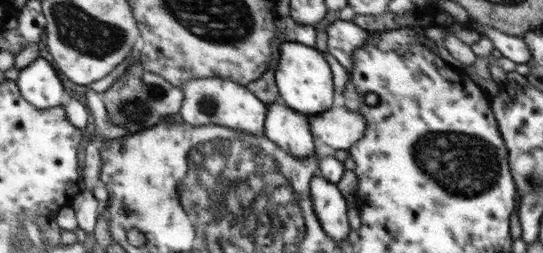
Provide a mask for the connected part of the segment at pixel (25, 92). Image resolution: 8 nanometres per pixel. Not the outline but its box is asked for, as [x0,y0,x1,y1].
[16,57,65,109]

